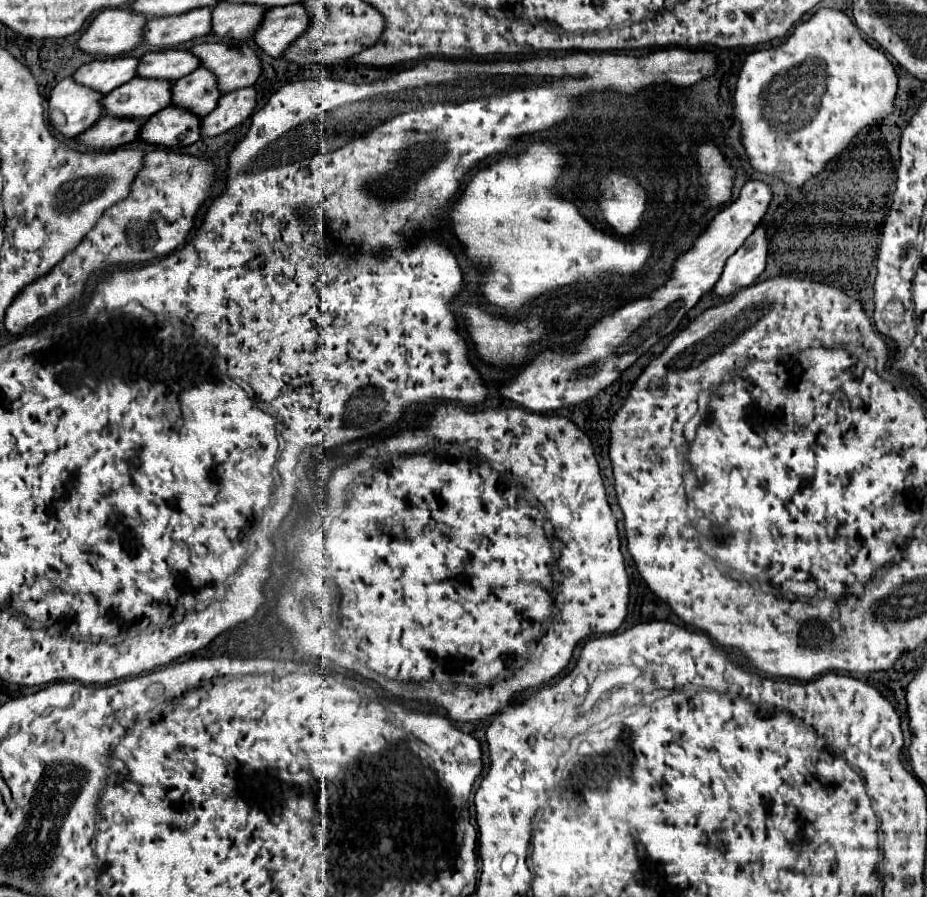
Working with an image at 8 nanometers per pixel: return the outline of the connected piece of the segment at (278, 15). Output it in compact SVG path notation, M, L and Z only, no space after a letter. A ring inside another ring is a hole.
M291 4L281 8L269 8L263 14L263 22L253 34L253 42L269 56L277 58L285 50L285 44L293 42L309 26L309 12L303 4Z

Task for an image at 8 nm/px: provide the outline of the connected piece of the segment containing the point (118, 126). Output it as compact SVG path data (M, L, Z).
M111 116L99 118L89 130L81 132L77 140L93 150L111 150L137 140L141 124L135 120L113 120Z

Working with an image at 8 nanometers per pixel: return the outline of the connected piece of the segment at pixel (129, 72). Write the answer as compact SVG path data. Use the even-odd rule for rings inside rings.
M129 56L105 58L83 64L79 70L73 72L71 78L85 88L91 88L101 94L109 94L111 90L119 88L121 84L133 78L133 68L137 68L137 58L129 58Z

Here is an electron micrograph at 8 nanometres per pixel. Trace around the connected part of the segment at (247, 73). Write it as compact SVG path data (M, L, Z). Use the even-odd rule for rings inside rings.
M205 42L193 46L191 54L217 78L221 94L253 86L261 74L261 62L251 46L233 48L225 42Z

